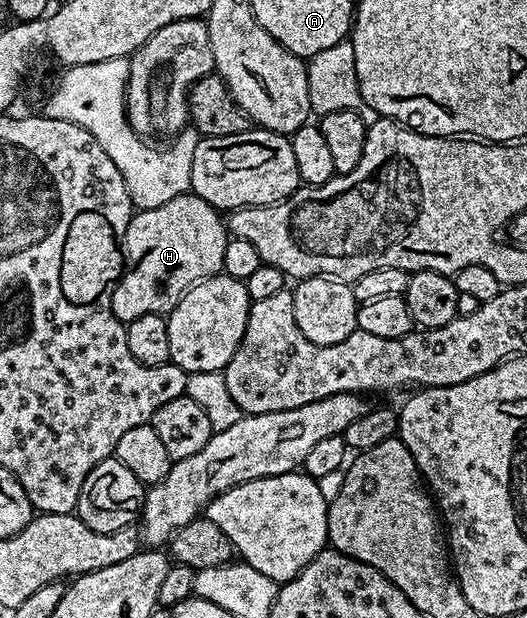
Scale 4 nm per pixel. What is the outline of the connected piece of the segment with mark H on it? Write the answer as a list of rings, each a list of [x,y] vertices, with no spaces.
[[[192,194],[171,198],[163,206],[140,209],[125,231],[125,271],[109,292],[115,318],[128,322],[142,314],[172,312],[192,284],[222,271],[223,250],[230,239],[222,213]]]

